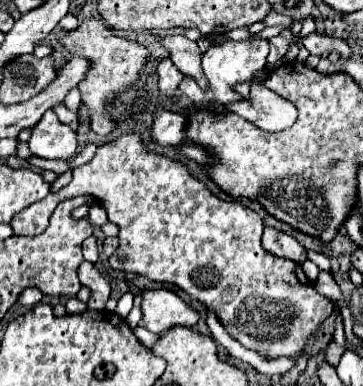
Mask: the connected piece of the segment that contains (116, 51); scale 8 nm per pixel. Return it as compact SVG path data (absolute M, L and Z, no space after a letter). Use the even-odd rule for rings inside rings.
M86 20L82 22L74 32L66 32L62 38L62 44L68 48L68 52L72 56L84 56L92 62L90 72L86 74L86 78L78 84L80 92L82 92L82 100L90 110L92 116L92 130L100 136L108 136L114 128L114 122L104 116L106 104L110 102L110 96L122 94L126 92L126 88L132 86L134 80L138 80L138 72L142 70L142 66L146 64L148 58L148 50L138 44L138 42L130 42L124 38L118 38L114 34L110 34L102 20Z

